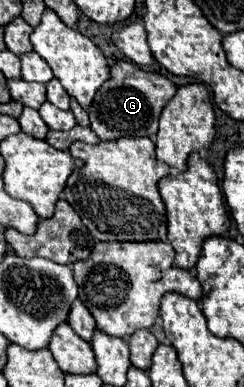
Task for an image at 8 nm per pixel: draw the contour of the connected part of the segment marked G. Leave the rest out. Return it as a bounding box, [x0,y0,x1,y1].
[89,62,177,140]

